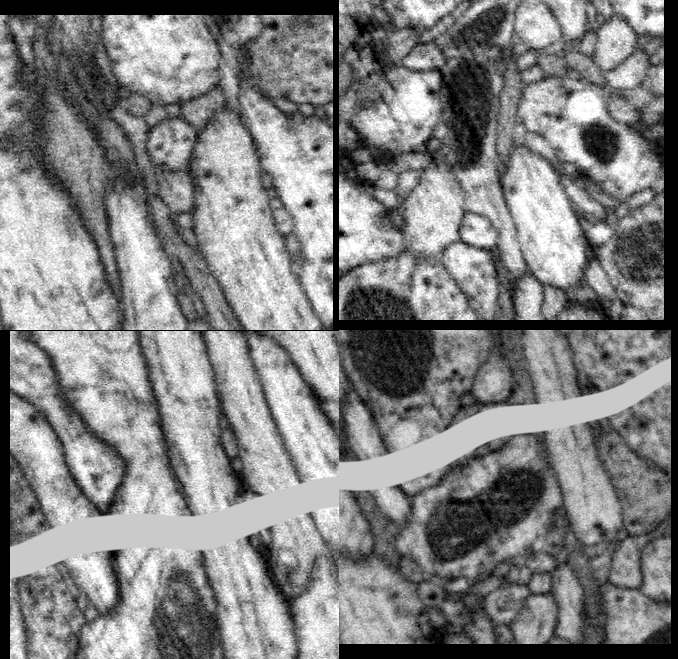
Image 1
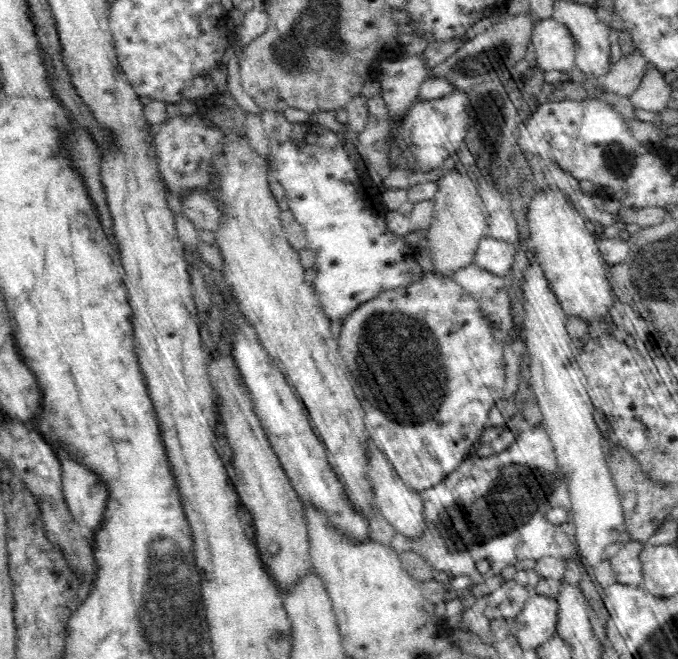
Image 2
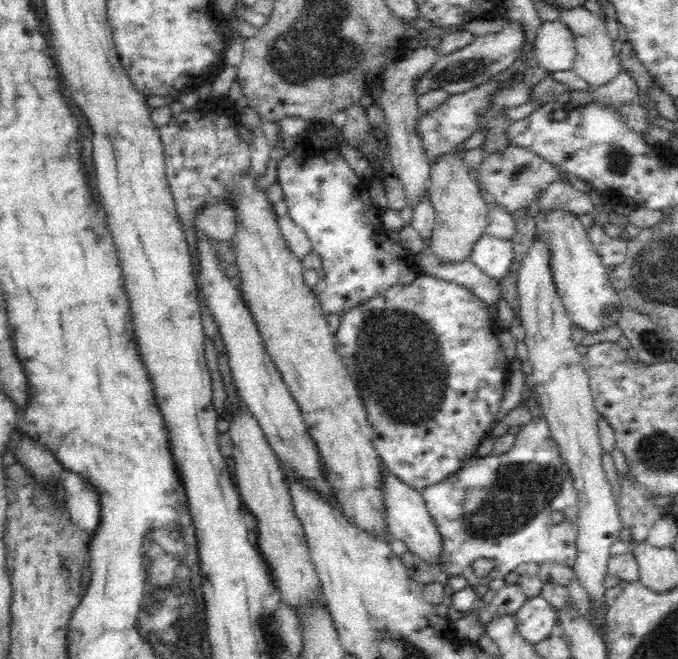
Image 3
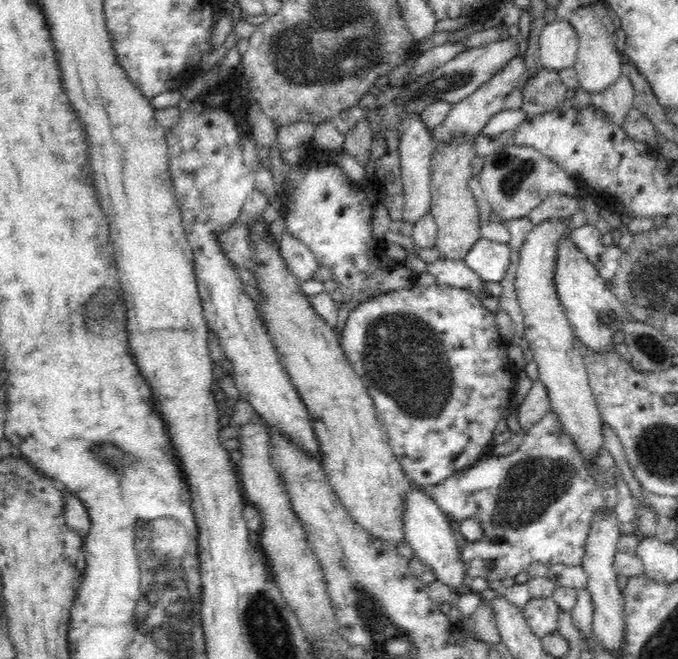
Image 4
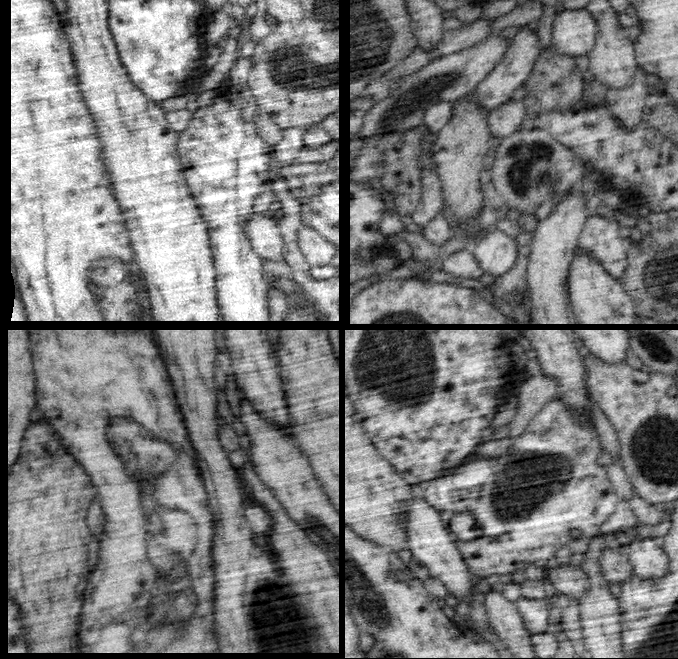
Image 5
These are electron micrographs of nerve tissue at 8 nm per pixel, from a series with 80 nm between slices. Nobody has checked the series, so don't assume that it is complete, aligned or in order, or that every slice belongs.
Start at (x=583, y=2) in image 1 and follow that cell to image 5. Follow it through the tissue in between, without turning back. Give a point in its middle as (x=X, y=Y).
(x=612, y=60)

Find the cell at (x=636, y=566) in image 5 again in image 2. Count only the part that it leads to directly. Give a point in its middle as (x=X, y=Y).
(x=664, y=572)

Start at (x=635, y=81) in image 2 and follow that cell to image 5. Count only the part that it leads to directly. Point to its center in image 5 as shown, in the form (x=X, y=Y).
(x=628, y=106)

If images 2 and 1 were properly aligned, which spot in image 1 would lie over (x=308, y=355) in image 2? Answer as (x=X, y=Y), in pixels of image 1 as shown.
(x=314, y=341)

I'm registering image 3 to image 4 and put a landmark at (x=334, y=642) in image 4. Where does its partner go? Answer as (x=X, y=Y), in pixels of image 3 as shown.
(x=335, y=647)

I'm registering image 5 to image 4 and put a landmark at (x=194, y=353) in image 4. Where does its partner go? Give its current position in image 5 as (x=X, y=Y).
(x=203, y=344)

